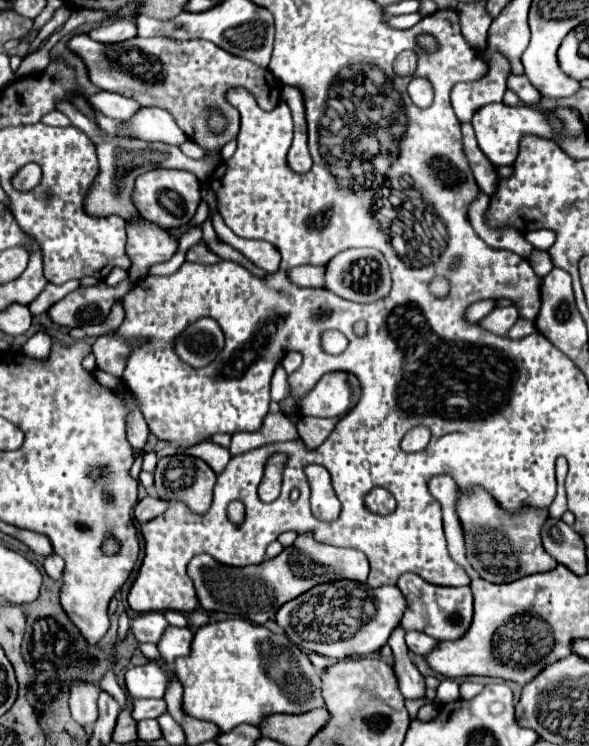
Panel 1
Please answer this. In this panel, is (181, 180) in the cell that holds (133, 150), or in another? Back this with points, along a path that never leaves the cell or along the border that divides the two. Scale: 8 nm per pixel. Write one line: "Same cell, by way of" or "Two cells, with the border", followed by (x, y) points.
Two cells, with the border (140, 216), (131, 197), (135, 179), (139, 175), (158, 167), (177, 168), (194, 173), (198, 180), (202, 182)

